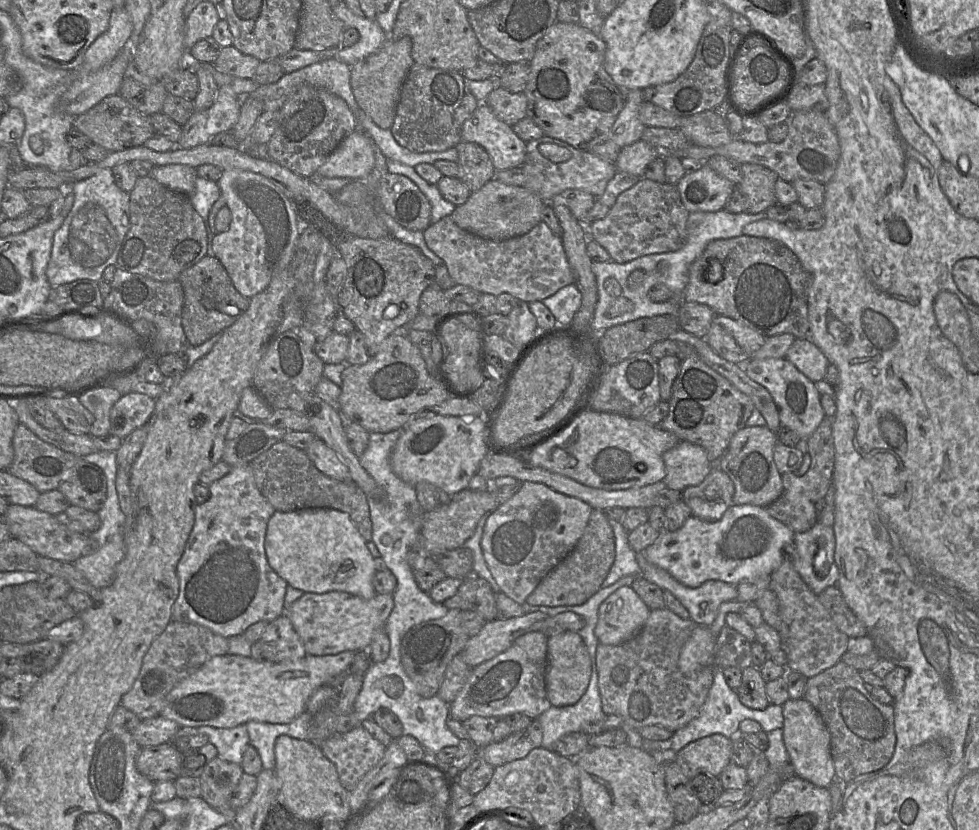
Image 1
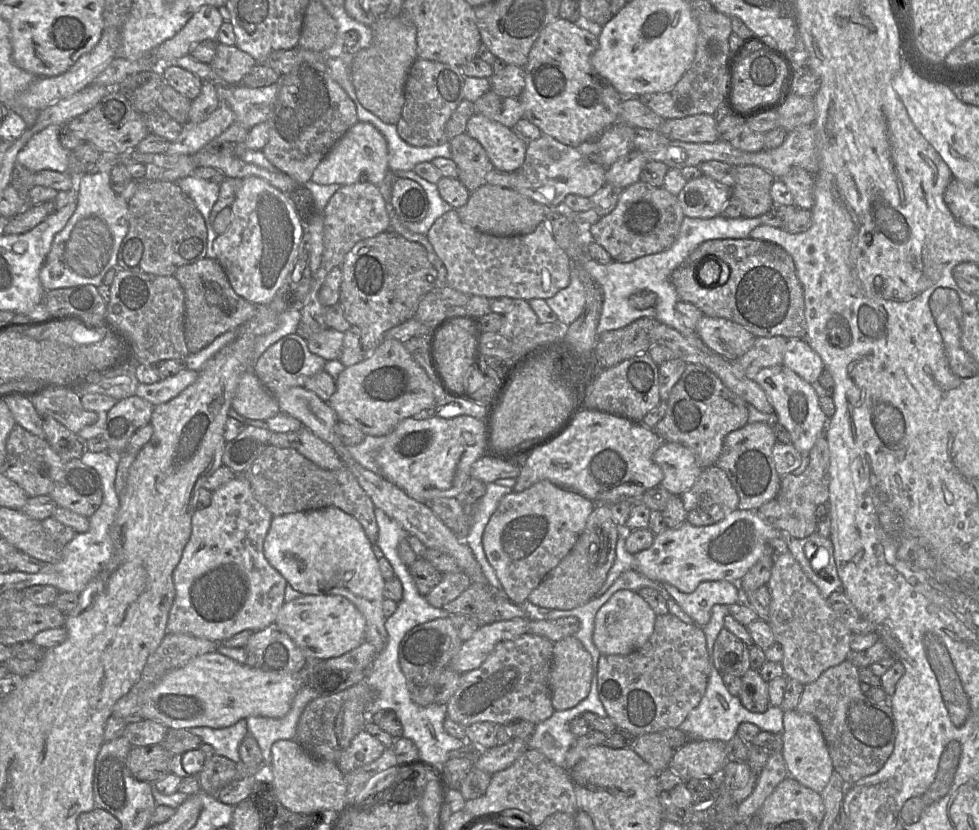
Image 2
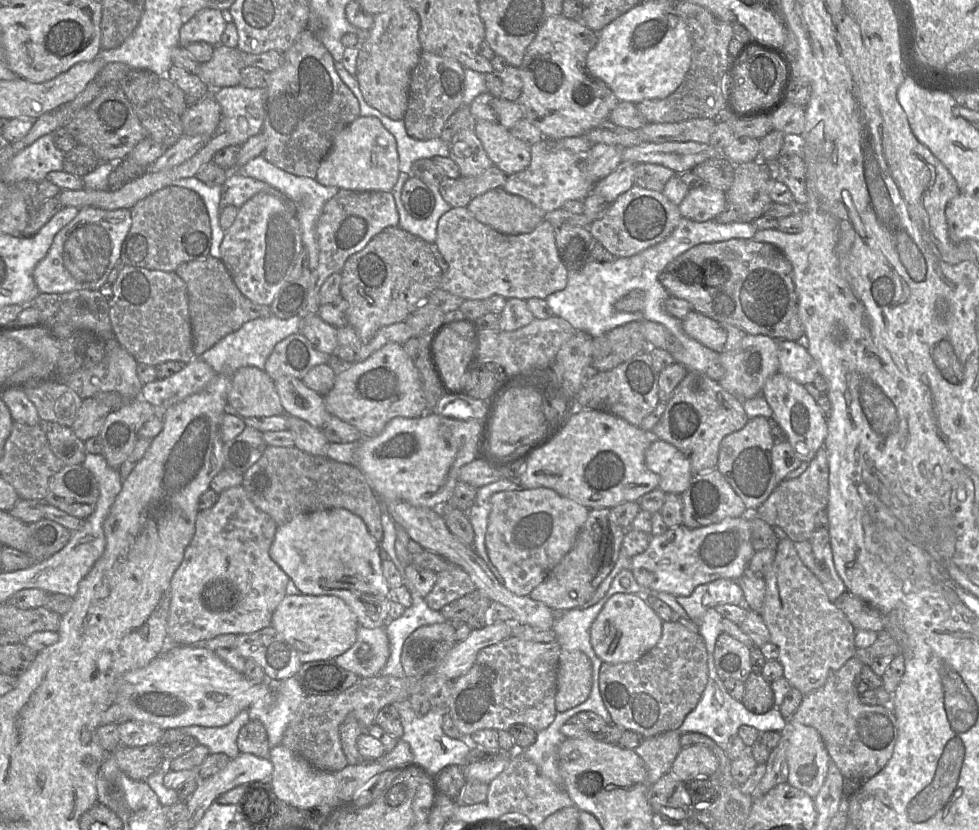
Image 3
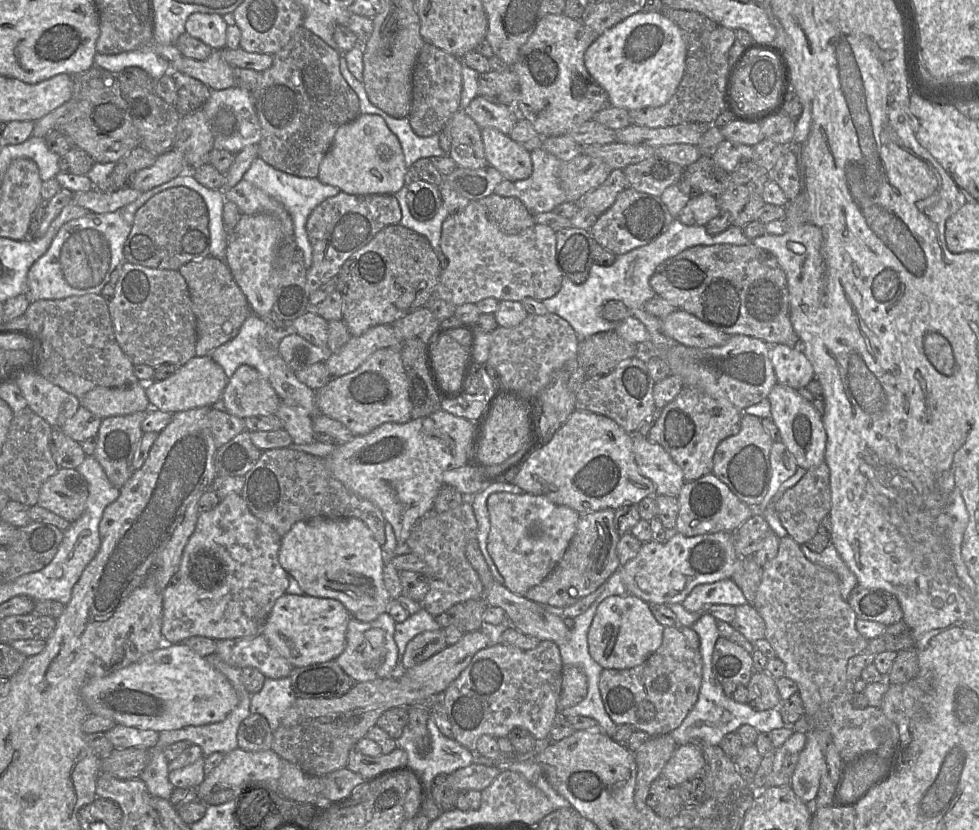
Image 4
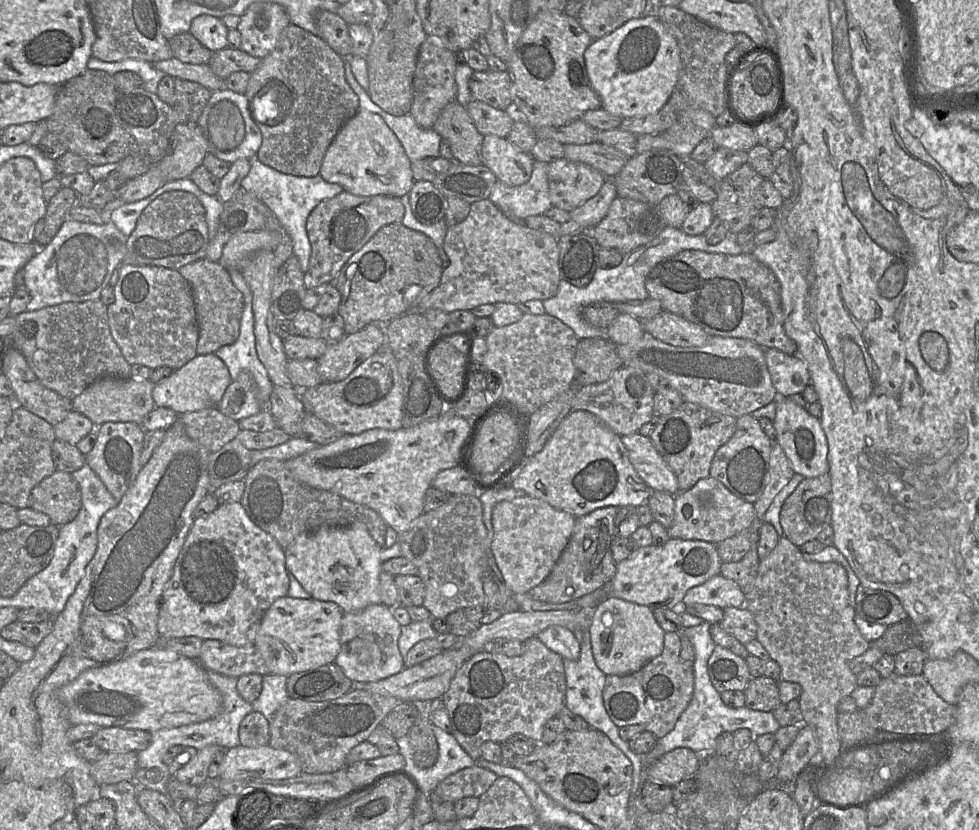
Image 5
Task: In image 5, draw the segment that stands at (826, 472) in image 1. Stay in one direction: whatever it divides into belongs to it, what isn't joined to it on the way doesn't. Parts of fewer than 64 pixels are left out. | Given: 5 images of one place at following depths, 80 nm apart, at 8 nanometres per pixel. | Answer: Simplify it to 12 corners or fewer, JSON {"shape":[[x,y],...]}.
{"shape":[[829,473],[804,478],[780,511],[797,547],[831,524]]}

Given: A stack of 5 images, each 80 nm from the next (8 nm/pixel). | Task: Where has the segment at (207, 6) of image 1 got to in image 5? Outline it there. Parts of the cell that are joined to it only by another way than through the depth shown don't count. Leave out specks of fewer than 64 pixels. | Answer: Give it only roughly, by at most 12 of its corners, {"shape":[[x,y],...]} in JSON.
{"shape":[[200,15],[189,32],[208,50],[228,47],[220,18]]}

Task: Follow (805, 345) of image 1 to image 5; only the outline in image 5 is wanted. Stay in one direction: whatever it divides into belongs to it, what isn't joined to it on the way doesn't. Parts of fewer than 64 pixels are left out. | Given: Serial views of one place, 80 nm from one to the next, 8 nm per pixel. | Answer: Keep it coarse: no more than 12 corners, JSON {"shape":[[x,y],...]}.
{"shape":[[777,349],[765,360],[777,393],[789,397],[810,383],[805,361]]}

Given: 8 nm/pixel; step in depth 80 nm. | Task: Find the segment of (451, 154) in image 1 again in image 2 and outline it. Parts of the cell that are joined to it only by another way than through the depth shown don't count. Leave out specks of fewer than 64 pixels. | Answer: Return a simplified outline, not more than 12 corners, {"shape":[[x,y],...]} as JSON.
{"shape":[[351,77],[342,88],[356,105],[358,121],[385,137],[390,171],[413,170],[420,162],[451,158],[449,143],[416,147],[359,102]]}

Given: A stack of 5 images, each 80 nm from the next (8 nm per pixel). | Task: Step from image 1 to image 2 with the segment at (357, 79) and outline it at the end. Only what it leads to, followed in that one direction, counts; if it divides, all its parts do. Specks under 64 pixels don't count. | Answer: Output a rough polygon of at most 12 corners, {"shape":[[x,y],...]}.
{"shape":[[380,16],[350,77],[362,106],[397,124],[417,28]]}

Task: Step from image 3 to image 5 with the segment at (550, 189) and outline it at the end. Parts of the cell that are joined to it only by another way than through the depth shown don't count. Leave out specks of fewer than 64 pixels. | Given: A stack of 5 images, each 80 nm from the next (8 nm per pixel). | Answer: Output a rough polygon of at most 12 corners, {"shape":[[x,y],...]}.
{"shape":[[534,161],[531,178],[511,187],[497,181],[488,199],[522,222],[553,207],[548,164]]}

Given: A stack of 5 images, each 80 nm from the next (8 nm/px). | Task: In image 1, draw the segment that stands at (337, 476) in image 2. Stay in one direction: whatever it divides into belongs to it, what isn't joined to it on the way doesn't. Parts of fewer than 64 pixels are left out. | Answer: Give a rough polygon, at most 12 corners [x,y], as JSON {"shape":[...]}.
{"shape":[[281,440],[251,463],[276,511],[333,508],[372,541],[366,494]]}

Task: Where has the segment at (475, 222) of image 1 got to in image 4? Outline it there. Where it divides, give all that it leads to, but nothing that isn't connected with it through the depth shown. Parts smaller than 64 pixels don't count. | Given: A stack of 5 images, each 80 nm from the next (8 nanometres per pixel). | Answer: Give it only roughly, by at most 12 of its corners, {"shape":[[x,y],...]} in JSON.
{"shape":[[492,193],[479,201],[489,221],[516,235],[535,225],[515,197]]}

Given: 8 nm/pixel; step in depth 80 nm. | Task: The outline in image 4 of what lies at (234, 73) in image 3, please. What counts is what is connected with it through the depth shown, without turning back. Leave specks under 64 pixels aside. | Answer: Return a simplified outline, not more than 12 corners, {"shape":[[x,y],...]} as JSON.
{"shape":[[213,51],[205,61],[181,58],[171,70],[212,91],[234,87],[233,70]]}

